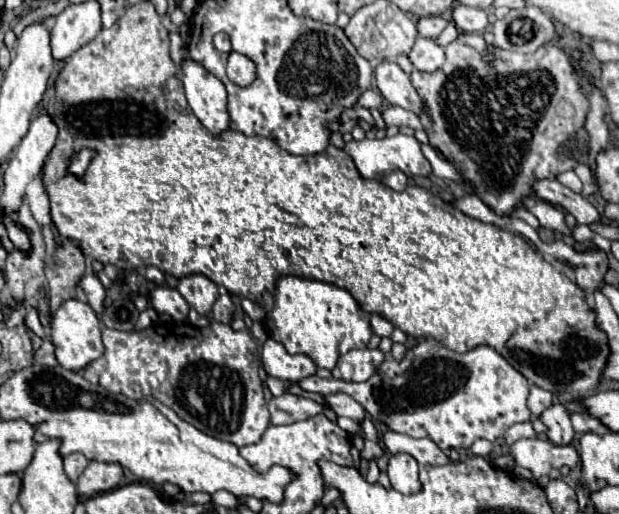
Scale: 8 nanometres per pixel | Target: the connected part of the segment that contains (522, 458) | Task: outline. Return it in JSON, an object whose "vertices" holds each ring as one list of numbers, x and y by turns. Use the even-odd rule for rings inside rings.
{"vertices":[[519,439,509,447,509,455,513,463,525,467,532,473,535,483,545,487,549,483,549,467,561,469,563,465,575,467,579,463,579,455,571,445,553,445,545,439]]}

